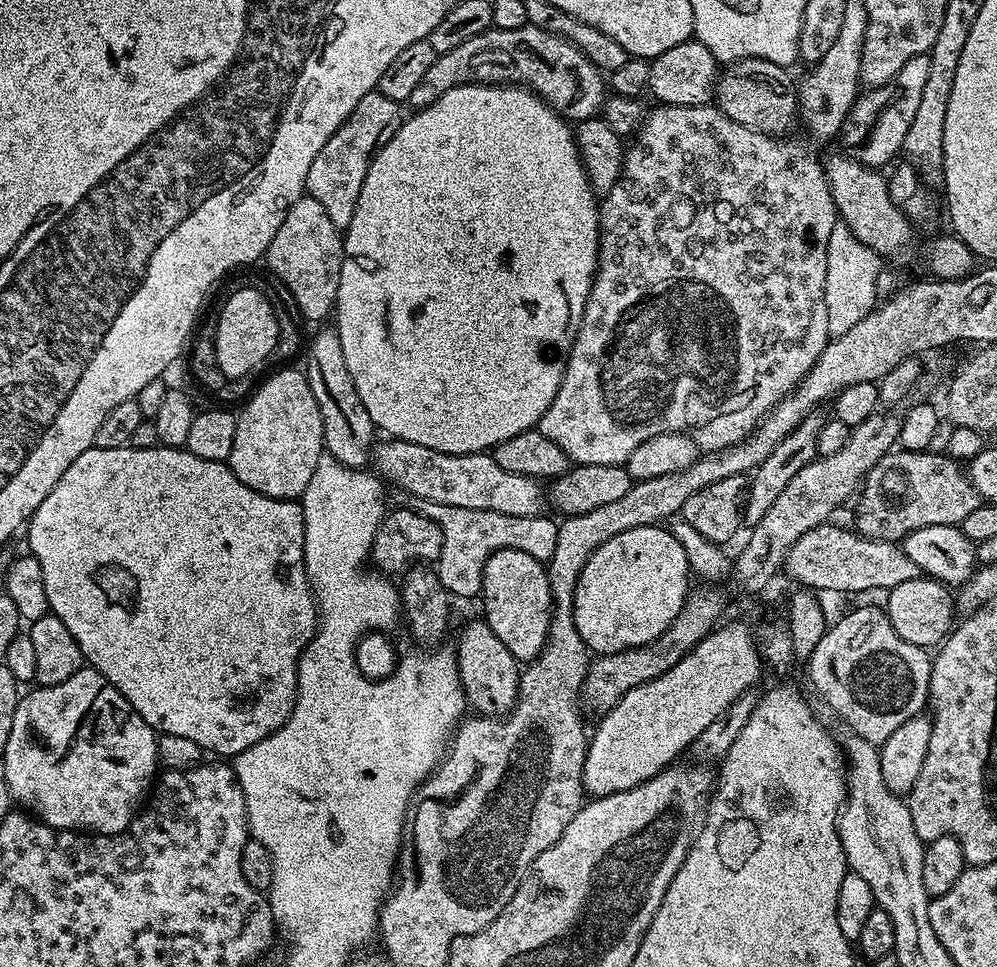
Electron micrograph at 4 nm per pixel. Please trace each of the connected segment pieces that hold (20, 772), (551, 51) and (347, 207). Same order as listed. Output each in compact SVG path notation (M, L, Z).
M91 666L82 667L57 685L34 688L29 696L19 697L2 753L11 799L37 820L57 830L83 830L101 836L114 836L126 830L141 811L154 784L158 772L158 734L140 717L138 710L126 702L122 693Z
M525 26L518 30L502 30L491 27L488 31L462 42L462 46L454 46L454 50L439 53L434 66L430 66L430 70L426 70L422 82L418 82L417 88L410 93L410 98L406 101L407 107L419 110L430 106L438 98L442 98L442 94L446 94L446 90L454 90L463 84L527 86L537 96L541 96L558 115L563 116L569 122L599 117L606 99L605 73L596 68L594 62L590 62L590 58L586 58L586 54L582 54L582 50L578 50L569 40L564 40L561 36L555 36L546 30L538 30L531 26Z
M374 91L366 94L354 110L350 110L350 118L334 130L330 142L318 150L318 158L310 165L310 174L306 174L304 187L307 195L318 198L318 203L326 210L330 222L341 230L350 226L350 218L354 218L354 206L358 206L358 194L362 194L362 182L366 178L366 170L370 170L370 162L394 138L402 123L401 105L397 101L386 98L386 94Z

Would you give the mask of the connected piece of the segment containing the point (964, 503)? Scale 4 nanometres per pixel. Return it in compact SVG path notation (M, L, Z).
M893 450L888 455L883 456L878 463L869 470L867 476L862 481L862 487L858 492L856 504L856 524L854 523L855 531L860 535L870 538L871 540L891 540L893 542L903 541L906 534L910 534L914 530L918 530L922 526L942 526L943 524L955 524L957 526L966 518L966 514L970 514L970 510L974 510L981 504L981 499L978 493L974 490L972 479L968 477L967 471L963 467L959 468L954 461L951 460L951 455L941 454L939 452L906 452L903 450Z

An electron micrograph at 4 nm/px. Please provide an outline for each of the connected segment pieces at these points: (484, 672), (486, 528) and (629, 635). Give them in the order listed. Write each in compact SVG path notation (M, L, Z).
M483 619L472 620L460 632L460 637L454 645L456 665L460 675L460 684L464 688L464 699L473 713L489 718L503 718L516 705L521 661L506 650L506 645L498 639L498 634L490 630L490 626Z
M440 508L437 513L434 519L442 530L444 541L435 570L440 576L442 586L453 597L481 595L484 567L490 554L509 548L522 550L522 554L530 554L530 558L546 562L554 554L554 545L558 542L560 524L552 521L547 514L515 516L498 514L494 510L466 510L465 508Z
M664 526L635 528L602 542L580 571L574 622L589 653L609 656L653 644L678 618L690 595L686 550Z

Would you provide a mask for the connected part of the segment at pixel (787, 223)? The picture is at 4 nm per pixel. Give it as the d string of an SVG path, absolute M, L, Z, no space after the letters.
M711 103L699 104L698 106L674 106L673 104L665 104L663 106L656 106L653 112L651 109L645 115L638 131L635 133L634 139L631 141L633 144L629 143L627 145L620 181L611 190L603 193L602 199L599 201L600 257L596 263L596 276L592 280L592 289L588 295L586 310L582 314L580 329L574 338L571 348L566 353L566 363L562 368L558 394L554 394L554 402L550 402L546 414L542 414L538 425L538 429L546 438L550 438L551 442L562 448L567 454L569 461L575 462L577 465L623 465L630 458L630 454L634 454L634 450L638 450L638 446L642 446L642 442L647 442L650 438L654 438L658 434L670 434L671 432L687 432L692 434L695 433L695 428L704 428L707 424L714 423L715 420L720 420L720 428L728 436L699 437L699 447L704 452L718 452L721 448L729 448L730 446L734 446L736 441L745 440L749 432L753 431L756 425L763 420L764 415L779 400L783 400L785 396L789 396L798 386L798 382L802 382L802 378L810 370L810 366L814 366L814 362L818 362L818 354L822 354L822 350L827 346L830 339L828 335L826 302L824 301L824 295L826 294L826 250L830 246L830 230L834 230L834 226L838 223L838 217L832 191L828 185L828 179L824 177L823 163L819 159L816 161L798 141L792 139L758 134L758 130L746 130L746 126L738 126L738 122L734 122L734 118L726 118L724 111L713 106Z

